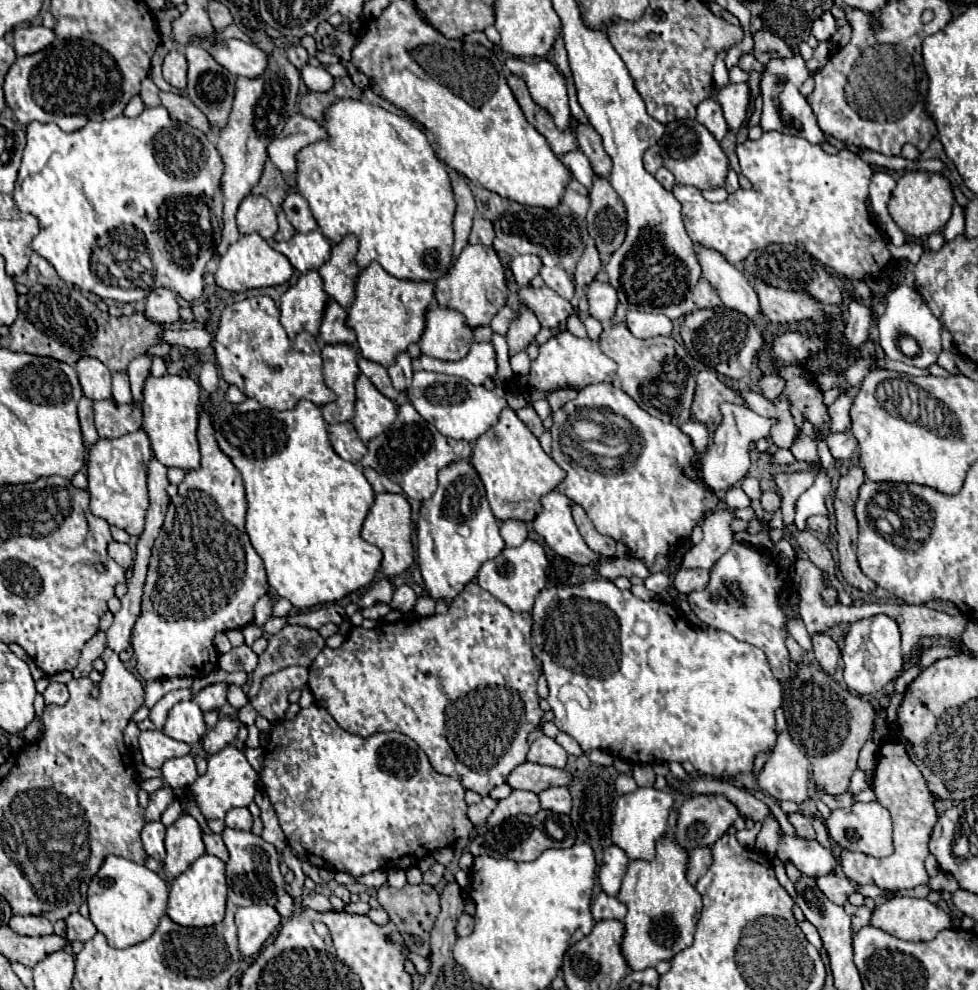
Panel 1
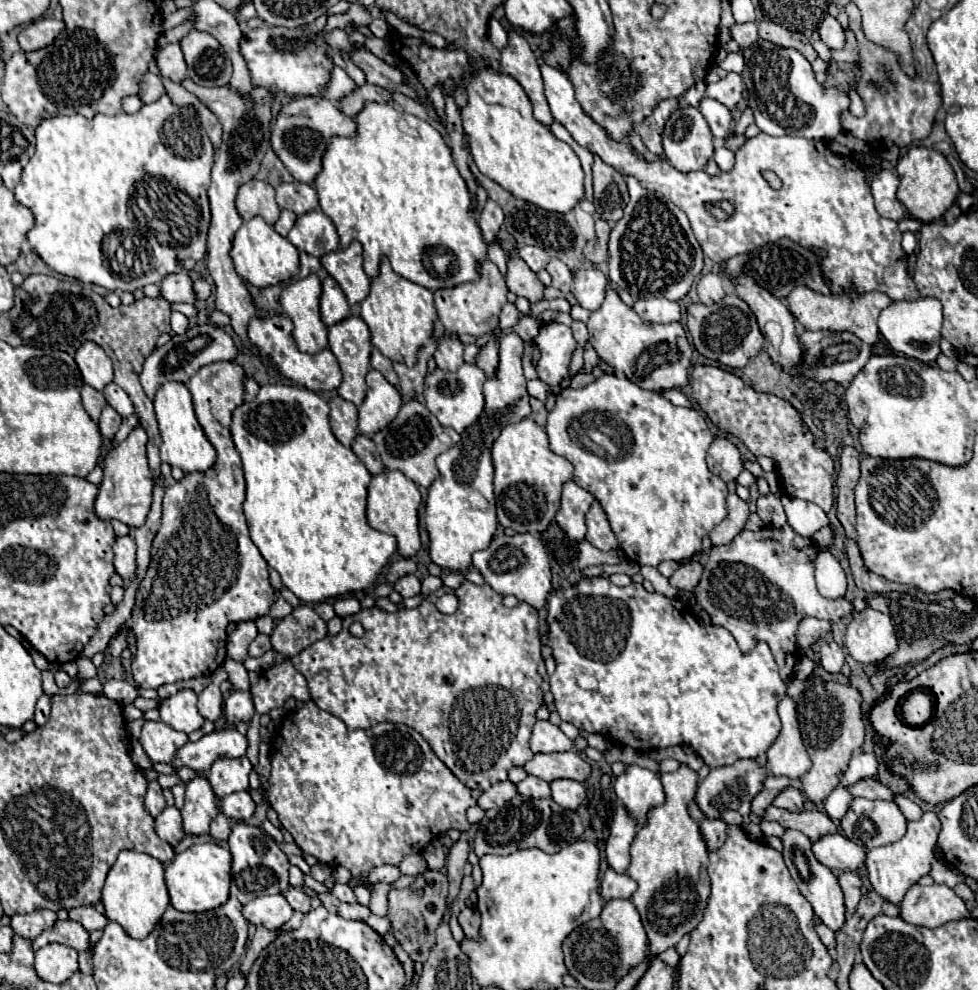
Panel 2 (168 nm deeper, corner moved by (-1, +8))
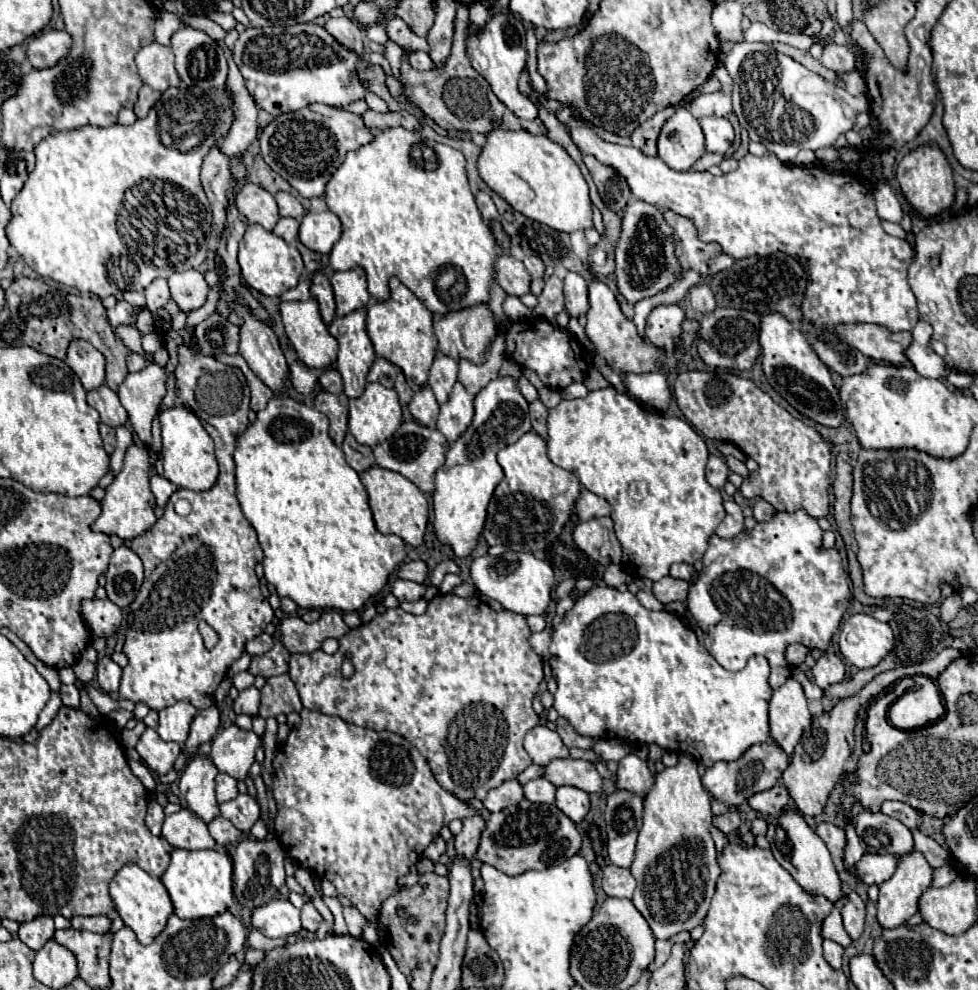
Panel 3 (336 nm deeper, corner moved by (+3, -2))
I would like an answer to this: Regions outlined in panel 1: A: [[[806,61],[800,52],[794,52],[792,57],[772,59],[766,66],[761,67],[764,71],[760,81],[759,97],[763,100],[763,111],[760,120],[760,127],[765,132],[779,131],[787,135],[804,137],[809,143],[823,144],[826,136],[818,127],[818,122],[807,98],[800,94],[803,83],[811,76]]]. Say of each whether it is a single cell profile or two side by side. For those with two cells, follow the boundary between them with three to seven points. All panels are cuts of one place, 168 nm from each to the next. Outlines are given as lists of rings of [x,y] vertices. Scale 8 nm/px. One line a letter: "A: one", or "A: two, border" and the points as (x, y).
A: one

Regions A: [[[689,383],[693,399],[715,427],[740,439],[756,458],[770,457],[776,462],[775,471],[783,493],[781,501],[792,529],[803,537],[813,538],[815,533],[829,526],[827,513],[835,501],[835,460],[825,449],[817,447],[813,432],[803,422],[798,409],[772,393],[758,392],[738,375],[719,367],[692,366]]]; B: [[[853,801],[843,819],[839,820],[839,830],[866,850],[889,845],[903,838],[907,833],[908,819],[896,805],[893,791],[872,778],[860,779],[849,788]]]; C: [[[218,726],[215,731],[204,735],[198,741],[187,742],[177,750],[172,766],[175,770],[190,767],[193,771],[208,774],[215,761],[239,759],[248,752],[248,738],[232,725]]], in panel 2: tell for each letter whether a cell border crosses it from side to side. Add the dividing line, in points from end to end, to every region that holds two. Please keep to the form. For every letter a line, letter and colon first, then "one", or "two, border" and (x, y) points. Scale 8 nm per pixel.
A: two, border (783, 494), (810, 500), (826, 514)
B: two, border (853, 798), (855, 796), (863, 796), (865, 798), (894, 801)
C: one

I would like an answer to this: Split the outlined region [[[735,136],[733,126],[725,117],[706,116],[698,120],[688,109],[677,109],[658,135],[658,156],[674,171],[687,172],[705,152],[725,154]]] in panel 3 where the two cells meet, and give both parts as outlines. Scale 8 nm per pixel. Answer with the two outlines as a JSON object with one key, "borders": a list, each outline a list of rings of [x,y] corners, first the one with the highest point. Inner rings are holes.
{"borders":[[[[677,109],[661,128],[657,147],[659,159],[662,159],[674,171],[692,170],[693,164],[706,152],[705,136],[702,134],[698,119],[693,117],[688,109]]],[[[700,117],[706,152],[725,154],[735,139],[733,126],[725,117]]]]}

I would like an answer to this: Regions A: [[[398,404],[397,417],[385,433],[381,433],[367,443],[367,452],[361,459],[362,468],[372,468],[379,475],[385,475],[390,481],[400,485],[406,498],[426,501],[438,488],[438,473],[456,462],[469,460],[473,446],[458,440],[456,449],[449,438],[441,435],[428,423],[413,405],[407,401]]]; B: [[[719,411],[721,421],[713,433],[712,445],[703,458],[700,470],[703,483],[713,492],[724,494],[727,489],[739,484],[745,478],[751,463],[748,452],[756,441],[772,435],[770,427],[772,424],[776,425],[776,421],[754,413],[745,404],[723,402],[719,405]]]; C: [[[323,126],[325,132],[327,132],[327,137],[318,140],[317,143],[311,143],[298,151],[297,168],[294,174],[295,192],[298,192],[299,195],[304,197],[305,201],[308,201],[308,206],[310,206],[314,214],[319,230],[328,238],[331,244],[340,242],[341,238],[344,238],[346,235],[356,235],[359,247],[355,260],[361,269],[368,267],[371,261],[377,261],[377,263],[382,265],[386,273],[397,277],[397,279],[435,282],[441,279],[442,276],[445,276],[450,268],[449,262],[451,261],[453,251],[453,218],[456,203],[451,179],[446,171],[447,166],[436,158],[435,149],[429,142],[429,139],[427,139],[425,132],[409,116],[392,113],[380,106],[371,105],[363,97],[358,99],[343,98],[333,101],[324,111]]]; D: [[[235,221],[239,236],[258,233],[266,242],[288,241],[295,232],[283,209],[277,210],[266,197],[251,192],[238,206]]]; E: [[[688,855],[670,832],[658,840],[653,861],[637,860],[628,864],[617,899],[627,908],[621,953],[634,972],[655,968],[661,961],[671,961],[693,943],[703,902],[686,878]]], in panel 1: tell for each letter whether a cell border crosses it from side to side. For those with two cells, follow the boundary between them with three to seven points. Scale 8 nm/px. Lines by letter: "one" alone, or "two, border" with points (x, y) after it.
A: one
B: one
C: one
D: two, border (277, 210), (276, 221), (278, 228), (274, 235), (275, 239)
E: one

